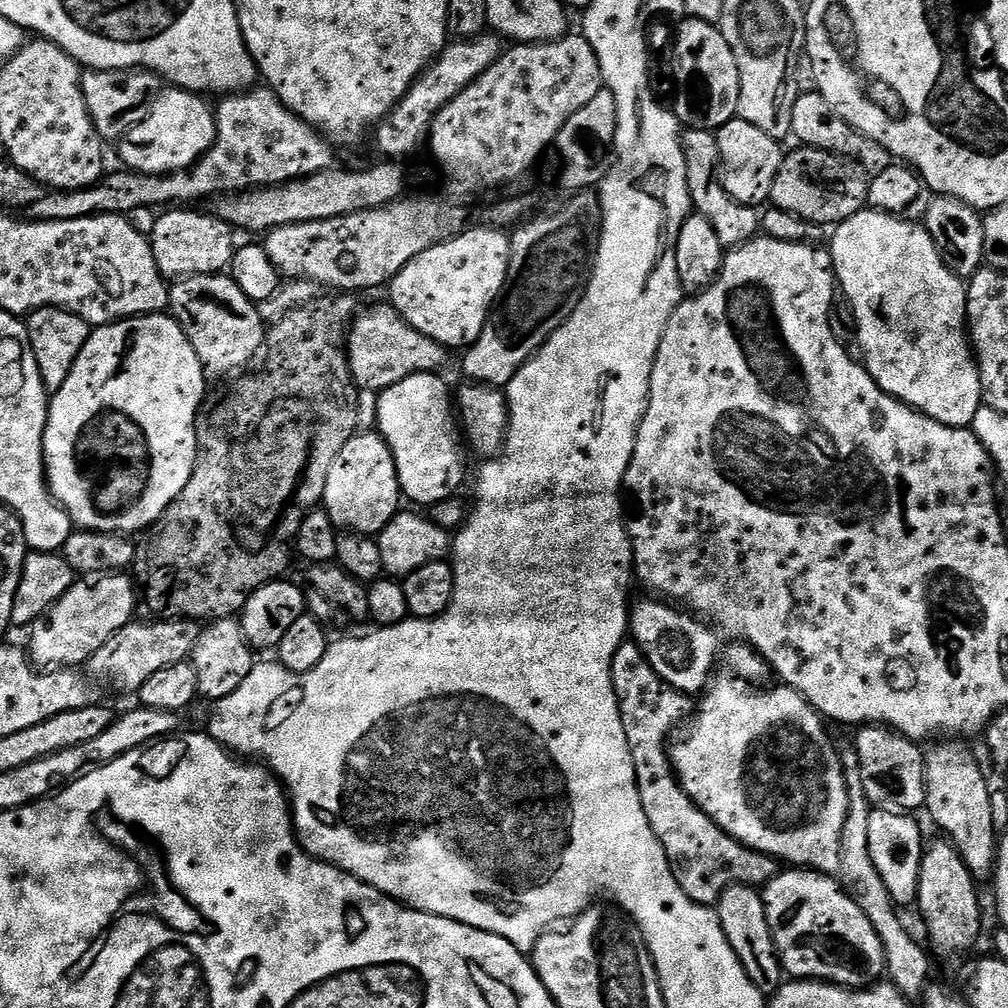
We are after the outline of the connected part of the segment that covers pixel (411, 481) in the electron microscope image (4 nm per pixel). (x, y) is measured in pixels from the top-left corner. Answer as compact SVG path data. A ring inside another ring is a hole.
M419 372L410 378L402 378L402 382L379 393L377 400L380 401L376 404L376 420L380 423L378 431L396 459L401 493L407 499L409 496L414 503L425 506L453 499L459 493L456 491L464 484L465 445L458 427L458 416L454 411L454 392L448 389L448 384L442 377L443 375L434 372Z

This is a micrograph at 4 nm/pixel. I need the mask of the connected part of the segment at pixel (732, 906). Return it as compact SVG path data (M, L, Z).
M735 884L720 895L720 903L715 905L715 910L722 922L722 930L730 946L734 946L734 954L738 954L738 962L742 962L750 982L754 982L754 986L765 994L777 992L785 983L786 973L776 953L770 922L766 922L763 895L751 884Z

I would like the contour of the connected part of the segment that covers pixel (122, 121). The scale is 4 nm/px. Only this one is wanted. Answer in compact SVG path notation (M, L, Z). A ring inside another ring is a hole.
M90 68L81 71L80 89L86 98L88 117L94 122L98 134L105 141L119 141L127 136L150 110L154 110L154 102L165 91L166 84L154 72L143 68L119 68L118 70L98 70Z

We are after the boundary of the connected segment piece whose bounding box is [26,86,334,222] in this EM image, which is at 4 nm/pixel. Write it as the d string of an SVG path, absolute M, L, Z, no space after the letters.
M256 86L251 90L245 91L243 94L228 94L223 97L224 100L219 105L215 105L214 111L216 114L216 141L209 152L198 161L192 168L186 169L185 172L169 172L166 176L143 176L141 172L133 172L131 170L119 170L113 174L105 175L100 183L76 190L74 192L57 192L55 190L49 191L38 202L34 202L34 206L26 209L26 216L29 220L53 220L54 222L62 222L70 218L90 218L91 216L122 216L139 208L154 208L159 209L160 204L168 204L164 206L188 206L191 200L204 200L207 196L211 198L220 198L225 194L235 194L237 192L247 192L253 188L272 188L275 184L288 184L292 180L301 180L304 176L313 176L319 172L326 171L327 168L333 167L334 160L332 160L333 145L321 133L317 132L311 124L305 122L300 116L295 116L293 112L283 104L279 98L272 93L272 89L267 86Z

